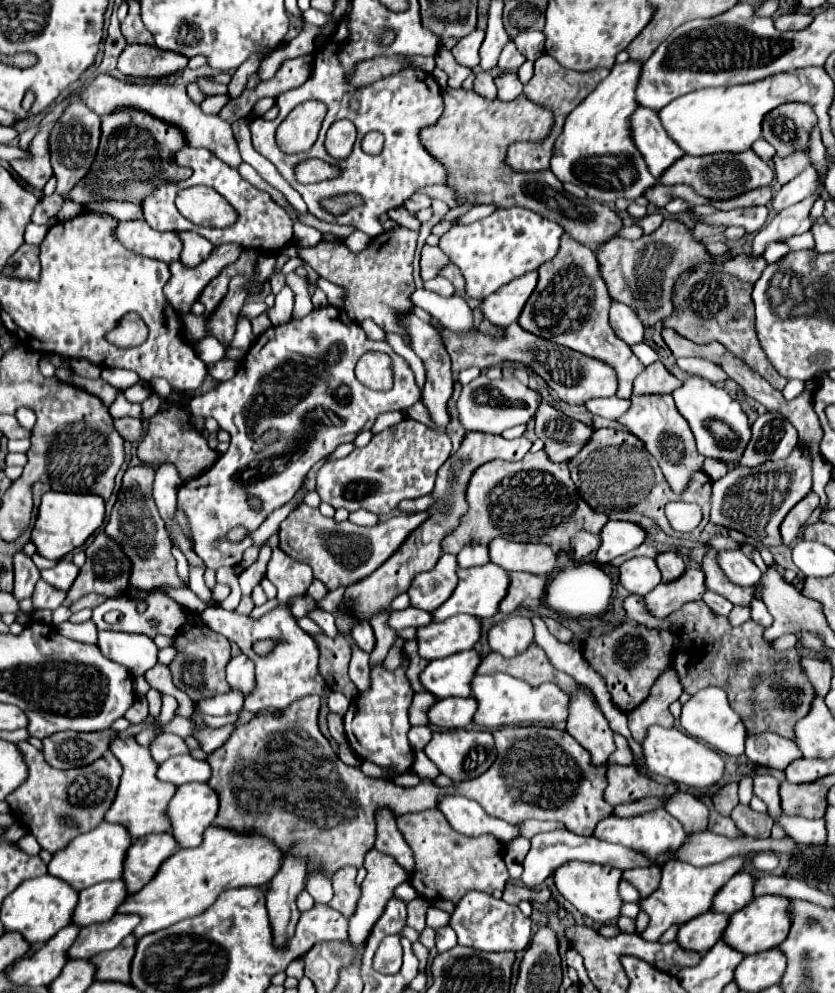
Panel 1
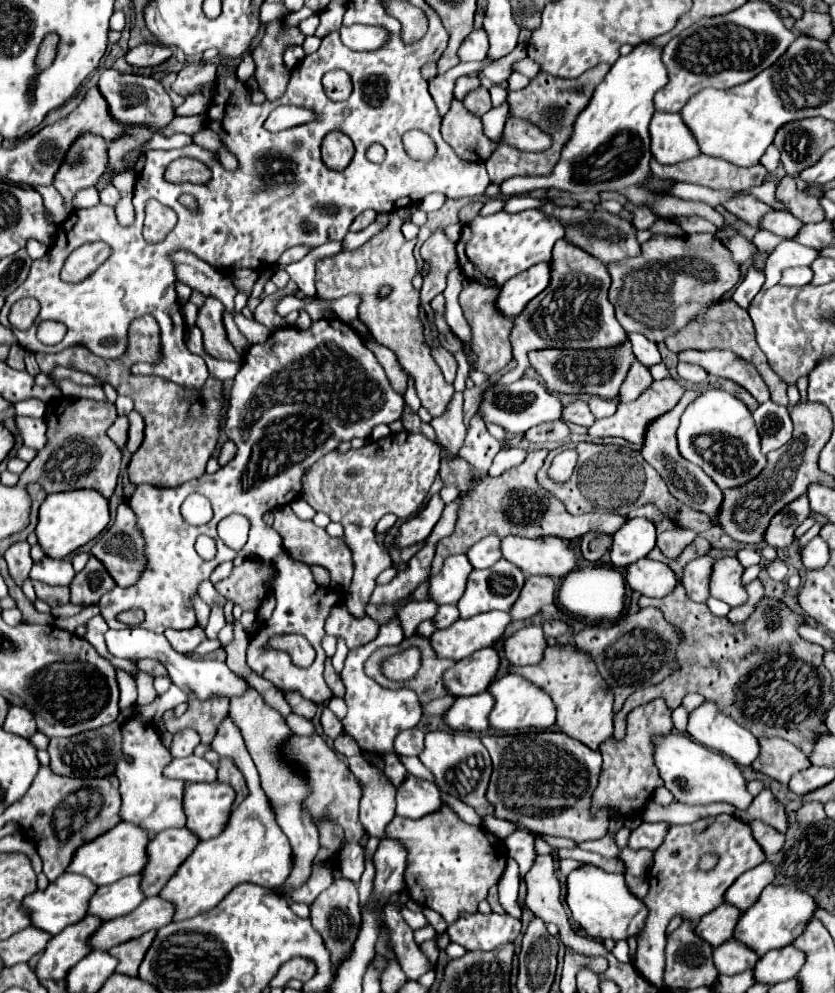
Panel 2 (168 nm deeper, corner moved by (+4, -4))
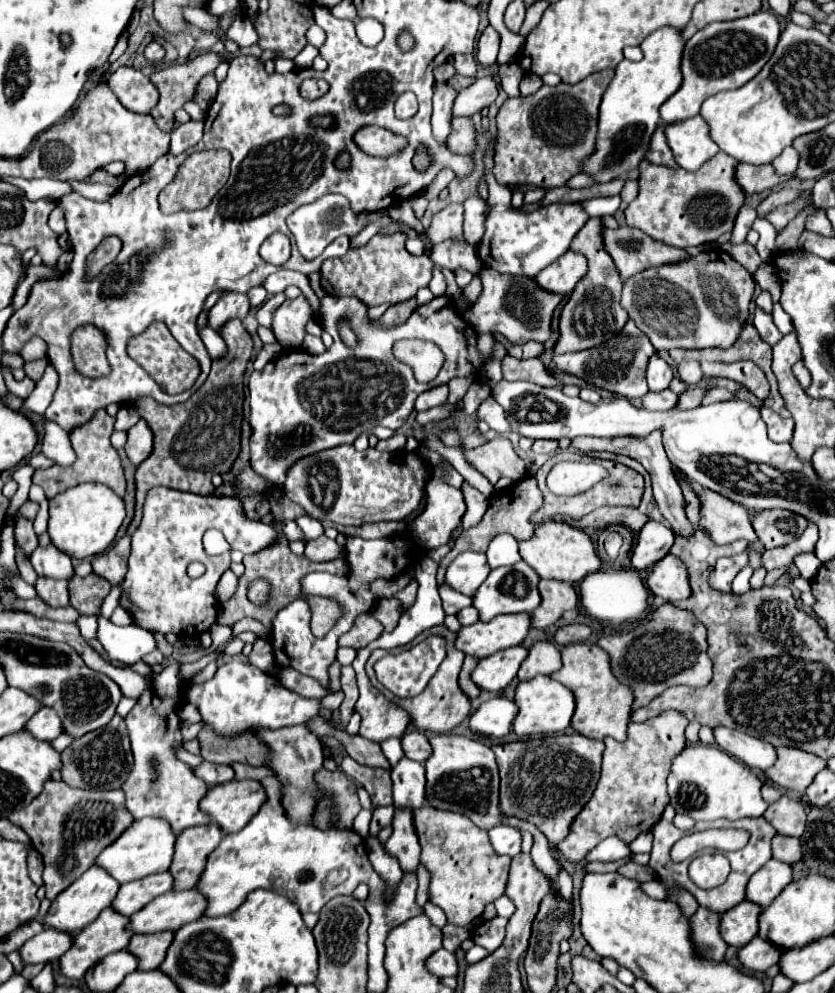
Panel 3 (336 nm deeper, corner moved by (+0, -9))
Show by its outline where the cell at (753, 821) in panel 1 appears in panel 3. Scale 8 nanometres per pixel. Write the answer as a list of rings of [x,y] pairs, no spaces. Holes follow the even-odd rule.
[[[776,835],[776,837],[772,839],[772,853],[774,853],[774,859],[784,861],[784,863],[788,863],[788,865],[798,863],[798,861],[802,861],[800,839]]]

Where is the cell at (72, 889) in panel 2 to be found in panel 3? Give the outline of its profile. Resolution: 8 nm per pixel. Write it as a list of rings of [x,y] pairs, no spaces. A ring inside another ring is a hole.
[[[98,865],[90,867],[78,881],[74,881],[64,893],[60,893],[52,901],[52,905],[46,913],[46,927],[54,927],[54,929],[70,933],[70,935],[74,931],[78,933],[80,929],[90,925],[102,913],[102,909],[112,905],[118,889],[120,889],[120,883],[114,881],[114,877],[110,877],[102,867],[98,867]]]

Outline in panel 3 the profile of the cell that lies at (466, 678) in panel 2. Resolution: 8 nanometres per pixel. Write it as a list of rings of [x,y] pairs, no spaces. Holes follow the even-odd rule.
[[[522,645],[498,651],[478,663],[478,667],[472,673],[472,679],[480,689],[500,691],[516,677],[520,663],[526,657],[528,657],[528,649]]]

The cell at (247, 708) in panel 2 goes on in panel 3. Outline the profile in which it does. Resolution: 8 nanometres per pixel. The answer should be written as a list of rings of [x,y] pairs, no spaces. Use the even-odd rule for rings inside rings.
[[[292,725],[292,727],[282,727],[276,731],[262,729],[256,733],[266,745],[270,745],[270,763],[268,767],[276,771],[276,777],[286,783],[286,793],[284,793],[284,805],[288,809],[288,815],[296,823],[306,823],[312,815],[314,809],[314,773],[322,767],[324,755],[322,755],[322,745],[318,741],[318,735],[314,735],[306,725]]]

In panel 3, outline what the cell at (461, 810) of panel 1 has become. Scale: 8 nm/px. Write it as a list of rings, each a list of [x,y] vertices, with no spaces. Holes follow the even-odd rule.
[[[402,757],[398,765],[392,767],[392,789],[394,789],[394,805],[418,809],[424,805],[424,763],[410,761]]]

